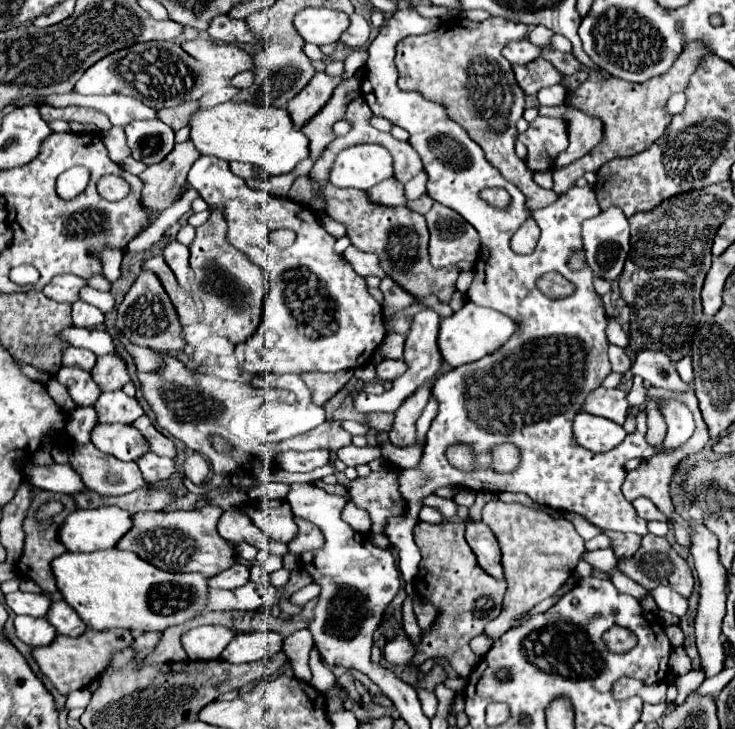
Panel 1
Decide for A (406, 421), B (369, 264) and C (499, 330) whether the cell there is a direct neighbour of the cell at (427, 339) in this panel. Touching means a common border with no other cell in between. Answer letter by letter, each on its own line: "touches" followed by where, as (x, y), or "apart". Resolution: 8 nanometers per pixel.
A: touches (408, 396)
B: apart
C: touches (436, 341)

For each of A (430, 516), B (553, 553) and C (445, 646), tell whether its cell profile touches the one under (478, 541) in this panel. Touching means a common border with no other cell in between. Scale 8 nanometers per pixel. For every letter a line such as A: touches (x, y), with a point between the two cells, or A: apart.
A: apart
B: touches (498, 544)
C: touches (476, 557)

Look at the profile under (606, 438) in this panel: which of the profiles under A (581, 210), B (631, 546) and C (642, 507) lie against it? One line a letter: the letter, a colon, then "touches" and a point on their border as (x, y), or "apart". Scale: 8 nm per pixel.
A: touches (587, 448)
B: apart
C: apart

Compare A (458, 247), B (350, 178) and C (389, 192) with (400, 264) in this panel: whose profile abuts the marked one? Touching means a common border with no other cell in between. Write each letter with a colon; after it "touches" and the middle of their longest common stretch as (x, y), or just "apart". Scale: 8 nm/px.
A: touches (427, 248)
B: touches (346, 187)
C: touches (382, 204)

